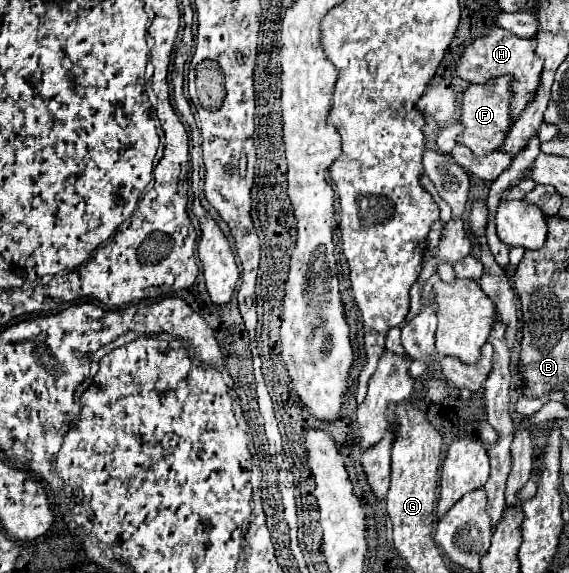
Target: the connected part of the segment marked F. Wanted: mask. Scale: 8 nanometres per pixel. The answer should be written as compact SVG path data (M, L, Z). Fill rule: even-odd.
M510 75L490 79L482 85L470 85L464 91L464 99L460 105L458 119L464 121L464 133L458 137L458 143L472 149L474 155L478 155L478 157L484 157L484 155L490 155L490 153L502 149L504 141L510 133L510 127L512 127L512 107L510 107L512 97L514 97L514 93L512 93Z

